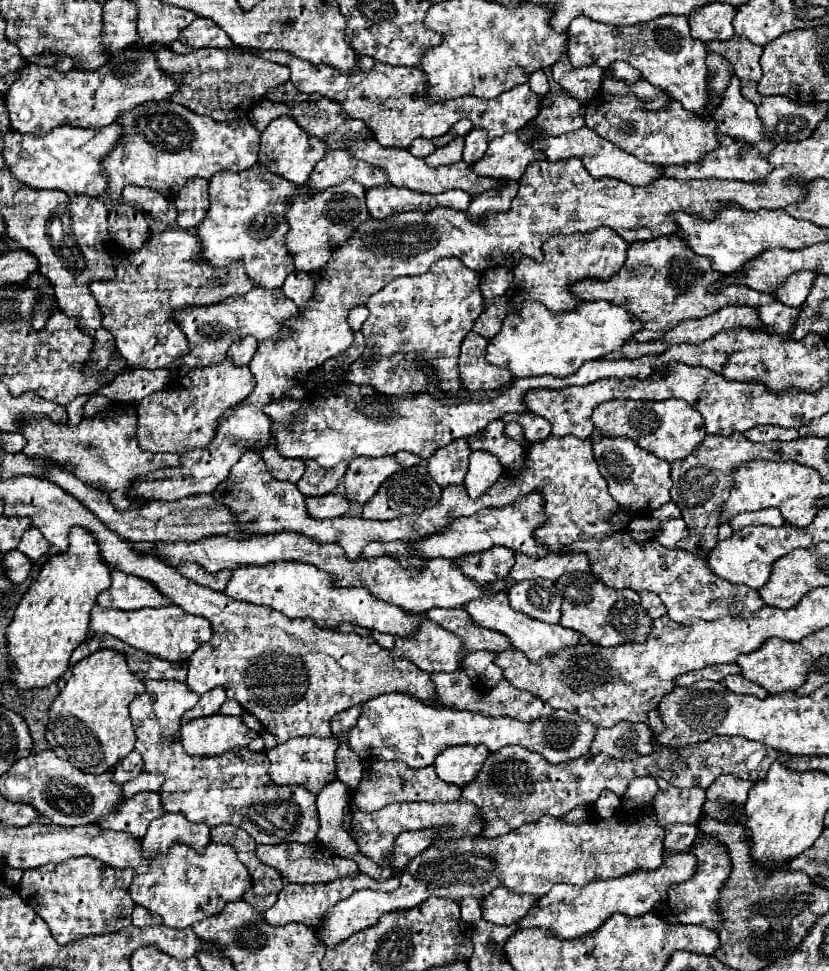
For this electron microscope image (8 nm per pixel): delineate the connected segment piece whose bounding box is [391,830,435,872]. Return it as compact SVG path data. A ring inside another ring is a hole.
M417 830L417 832L405 832L405 834L401 834L395 840L391 866L397 872L401 872L411 858L415 858L425 848L429 848L429 844L431 844L433 838L435 838L435 830Z

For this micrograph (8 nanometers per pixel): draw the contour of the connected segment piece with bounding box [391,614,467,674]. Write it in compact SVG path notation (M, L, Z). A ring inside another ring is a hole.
M423 614L421 630L417 630L413 638L395 638L391 656L411 660L423 672L433 674L459 670L467 650L457 634L449 634L449 630L429 622L427 614Z

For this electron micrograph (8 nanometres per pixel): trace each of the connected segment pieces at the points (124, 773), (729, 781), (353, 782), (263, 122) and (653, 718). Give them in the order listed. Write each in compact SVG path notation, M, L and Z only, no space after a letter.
M131 752L129 756L125 756L113 768L113 782L115 784L125 784L125 782L129 782L131 778L135 778L141 772L143 772L143 758L137 752Z
M731 774L717 778L717 782L713 782L713 786L707 788L707 802L703 806L703 814L713 818L713 812L717 812L723 802L725 804L731 804L731 802L745 804L751 786L753 786L751 780L733 778Z
M339 746L337 750L337 778L345 782L349 788L357 788L363 776L361 758L349 750L349 746Z
M263 98L261 102L257 102L257 106L253 106L253 110L251 110L251 120L253 120L253 126L255 126L257 130L265 130L265 126L267 126L273 118L277 118L277 116L281 116L281 114L291 114L291 110L289 110L287 104L283 104L283 102L271 102L271 100Z
M653 706L653 710L649 710L649 714L647 714L647 718L649 718L649 728L651 728L651 732L657 736L657 734L661 734L661 730L665 728L665 724L661 722L661 716L657 714L657 706Z

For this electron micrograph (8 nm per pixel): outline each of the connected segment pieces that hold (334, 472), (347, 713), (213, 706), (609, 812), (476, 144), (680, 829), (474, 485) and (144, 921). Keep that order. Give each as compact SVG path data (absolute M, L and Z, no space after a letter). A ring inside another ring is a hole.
M307 462L305 474L303 474L301 482L297 482L297 488L305 496L325 496L335 490L335 486L339 484L339 480L343 478L345 472L347 472L347 462L339 462L337 466L333 466L329 470L317 466L317 462Z
M361 702L359 706L351 706L351 710L343 710L343 712L339 712L337 716L331 718L331 730L333 730L335 736L345 734L351 726L357 724L357 718L359 718L359 714L361 714L363 704L365 704L365 702Z
M215 686L213 690L207 690L199 702L183 714L181 722L189 722L189 720L195 720L195 718L203 718L203 716L211 716L211 714L217 714L221 704L227 700L227 694L225 690L221 690L221 686Z
M605 790L605 792L601 792L601 798L593 804L593 808L595 808L595 814L599 816L599 818L609 818L609 816L615 816L617 812L619 812L619 796L617 794L613 794L613 792L609 792L609 790Z
M473 128L467 136L465 136L465 150L463 150L463 160L465 164L475 164L477 160L483 158L485 150L487 150L487 136L485 136L485 130L479 130L479 128Z
M669 824L665 826L665 850L685 850L697 838L695 824Z
M475 450L469 456L469 472L465 476L465 488L471 498L483 496L501 476L499 460L483 450Z
M135 906L135 908L133 908L133 914L131 914L131 920L133 920L133 924L139 926L139 928L143 928L143 926L152 926L151 914L152 913L149 912L149 910L145 910L143 906Z

